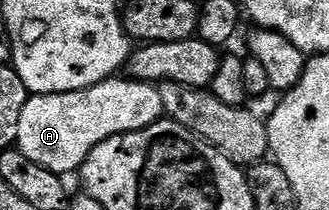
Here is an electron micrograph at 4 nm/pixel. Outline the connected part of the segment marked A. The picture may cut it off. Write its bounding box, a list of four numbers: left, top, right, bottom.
[17,80,164,175]

